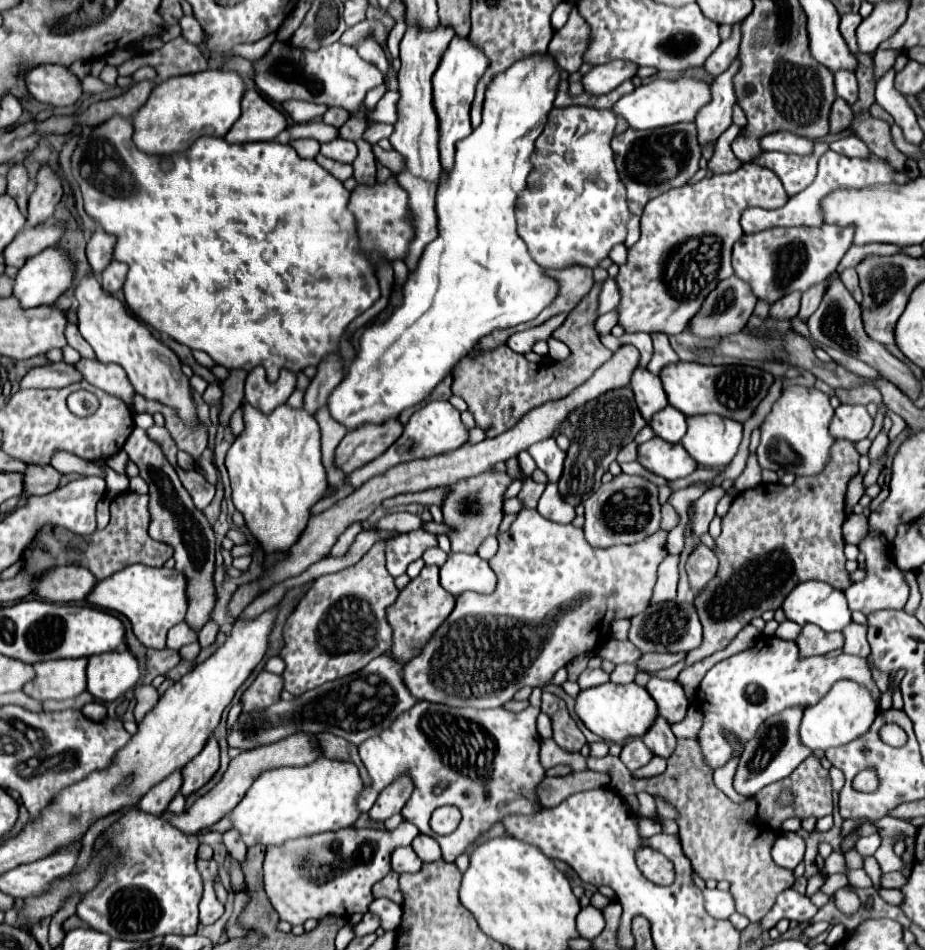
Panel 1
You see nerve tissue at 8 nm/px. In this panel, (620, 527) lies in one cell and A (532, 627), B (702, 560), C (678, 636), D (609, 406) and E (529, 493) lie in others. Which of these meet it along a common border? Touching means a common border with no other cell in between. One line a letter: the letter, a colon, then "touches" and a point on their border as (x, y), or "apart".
A: touches (617, 544)
B: apart
C: apart
D: touches (592, 494)
E: apart

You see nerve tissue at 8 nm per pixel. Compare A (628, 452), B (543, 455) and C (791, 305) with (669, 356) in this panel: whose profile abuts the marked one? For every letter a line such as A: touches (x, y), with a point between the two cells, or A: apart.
A: apart
B: apart
C: apart

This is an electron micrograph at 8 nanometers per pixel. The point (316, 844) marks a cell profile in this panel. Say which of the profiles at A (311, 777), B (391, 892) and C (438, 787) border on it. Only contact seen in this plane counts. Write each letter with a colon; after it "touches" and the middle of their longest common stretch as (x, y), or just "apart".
A: touches (309, 836)
B: touches (377, 882)
C: touches (414, 824)

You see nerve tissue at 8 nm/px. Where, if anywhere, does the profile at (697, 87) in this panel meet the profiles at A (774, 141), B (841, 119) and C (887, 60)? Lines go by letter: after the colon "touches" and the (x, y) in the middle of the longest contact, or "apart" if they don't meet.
A: apart
B: apart
C: apart

